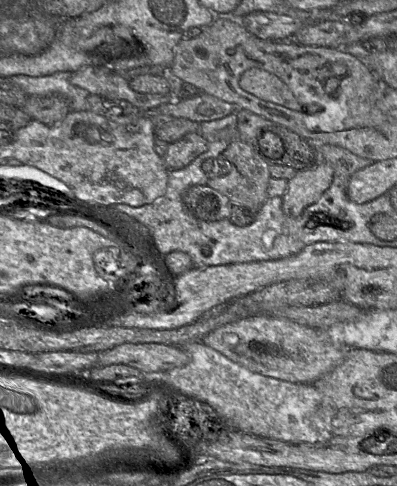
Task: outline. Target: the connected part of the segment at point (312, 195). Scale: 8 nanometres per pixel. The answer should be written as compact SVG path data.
M320 162L312 170L297 171L296 175L288 180L288 188L282 197L282 209L285 215L297 217L305 208L317 202L322 194L330 187L334 169L327 162Z

